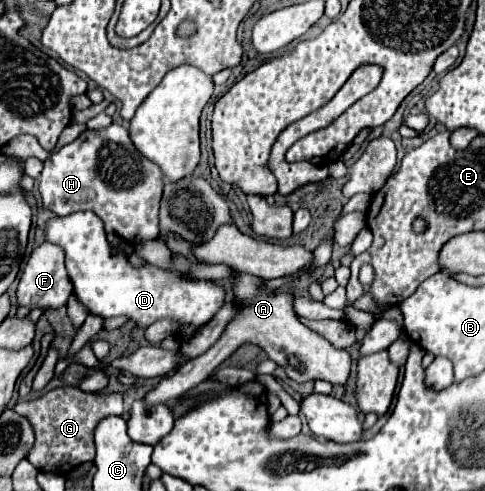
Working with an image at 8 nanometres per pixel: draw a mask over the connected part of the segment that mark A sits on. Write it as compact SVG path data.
M304 268L294 275L273 279L273 281L263 281L263 279L257 279L257 277L247 275L247 273L245 275L235 273L235 277L237 277L237 281L235 281L235 297L243 305L241 315L237 315L233 319L233 323L229 323L229 329L225 329L225 333L221 335L217 345L213 345L203 355L199 355L199 357L191 359L189 363L185 363L183 367L179 367L175 371L175 375L161 379L161 383L143 397L145 409L153 411L157 405L169 405L169 401L173 401L179 395L183 395L185 391L197 387L243 343L259 345L269 355L269 359L277 361L287 371L287 375L297 383L305 383L305 381L311 381L311 379L313 381L315 379L325 379L325 381L329 381L333 385L335 383L345 385L345 381L349 377L349 367L351 367L349 353L345 349L335 349L321 335L317 335L315 331L305 327L299 321L299 317L297 317L297 313L293 309L293 295L279 289L281 285L294 281L306 271L307 269Z

